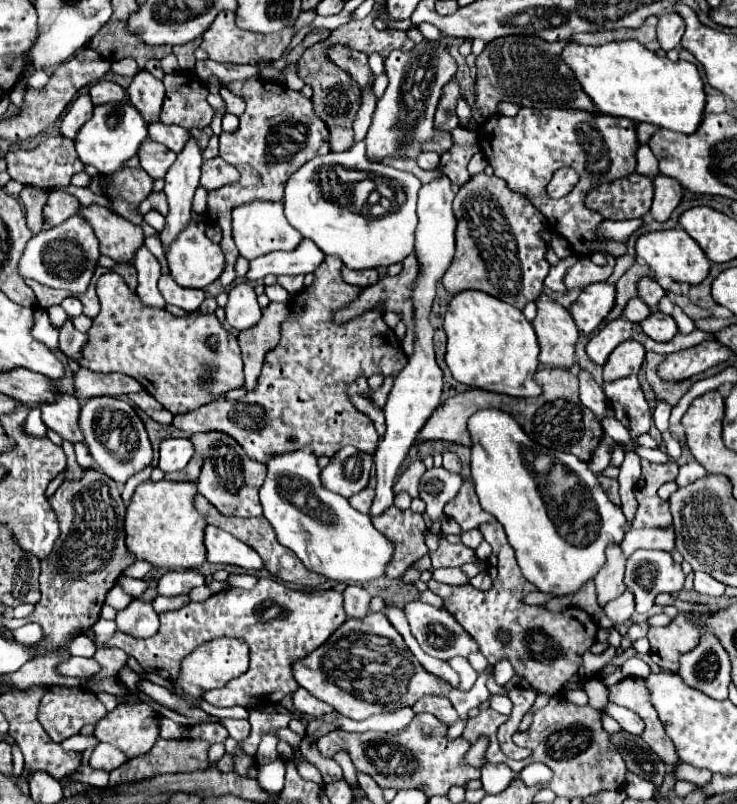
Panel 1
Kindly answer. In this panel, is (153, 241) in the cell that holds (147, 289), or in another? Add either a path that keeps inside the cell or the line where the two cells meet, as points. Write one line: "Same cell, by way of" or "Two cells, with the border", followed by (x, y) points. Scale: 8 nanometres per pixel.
Two cells, with the border (144, 246), (147, 247), (147, 249), (157, 258), (157, 260), (161, 264), (161, 275)

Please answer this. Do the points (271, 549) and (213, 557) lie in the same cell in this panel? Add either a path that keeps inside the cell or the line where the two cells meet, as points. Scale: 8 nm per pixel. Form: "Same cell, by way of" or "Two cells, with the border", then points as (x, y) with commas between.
Two cells, with the border (209, 524), (231, 533), (236, 539), (254, 549), (262, 558), (264, 568)

